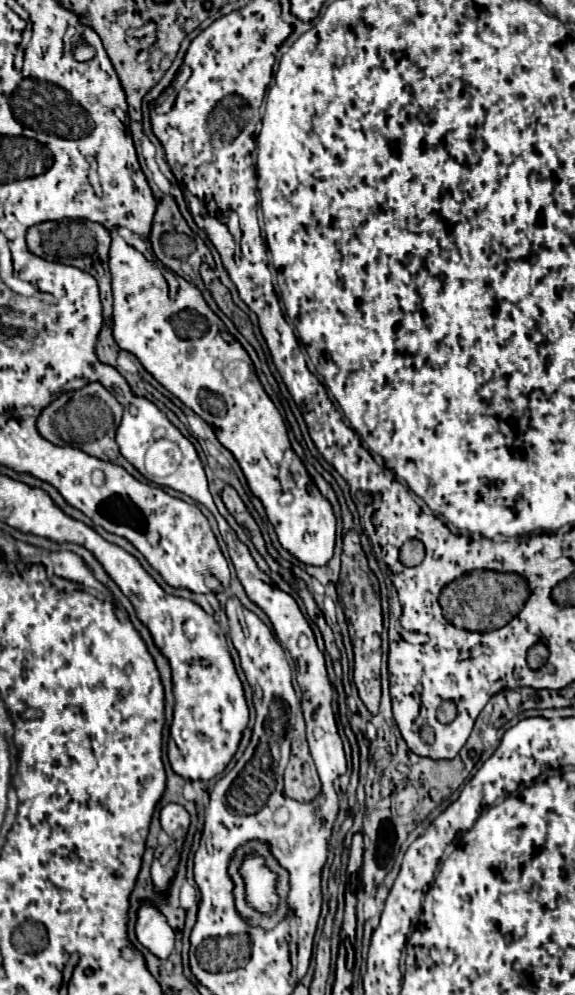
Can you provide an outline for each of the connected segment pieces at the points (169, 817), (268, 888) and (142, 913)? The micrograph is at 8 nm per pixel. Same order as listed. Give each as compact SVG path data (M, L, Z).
M177 803L167 804L160 812L160 825L163 830L168 832L168 836L172 836L176 828L183 828L187 833L188 828L190 828L190 822L188 812Z
M248 856L242 864L242 876L246 880L248 904L260 912L272 912L278 902L276 874L266 868L262 858Z
M144 902L138 910L136 936L140 944L158 958L168 958L170 952L174 950L174 932L168 926L162 912L150 902Z

